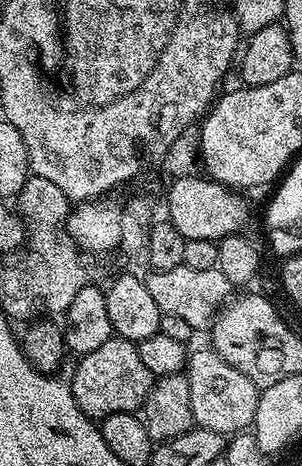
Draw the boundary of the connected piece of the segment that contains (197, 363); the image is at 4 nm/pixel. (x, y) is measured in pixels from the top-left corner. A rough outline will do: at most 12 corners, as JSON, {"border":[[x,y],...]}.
{"border":[[212,347],[188,353],[198,428],[252,429],[261,393]]}

